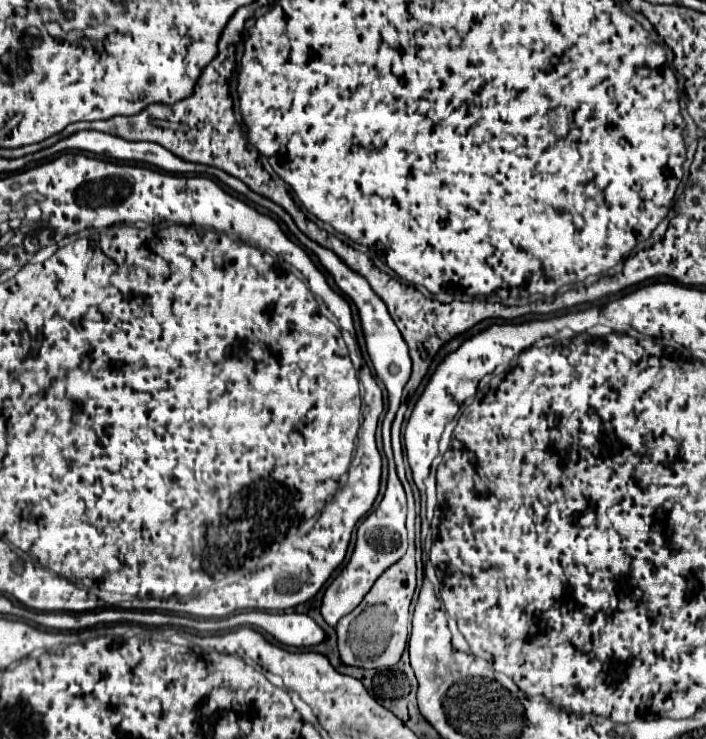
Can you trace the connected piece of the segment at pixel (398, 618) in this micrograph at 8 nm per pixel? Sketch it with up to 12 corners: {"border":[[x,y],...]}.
{"border":[[415,550],[339,620],[347,666],[391,668],[410,629]]}

